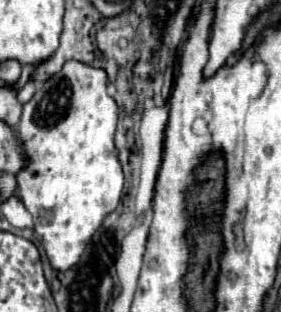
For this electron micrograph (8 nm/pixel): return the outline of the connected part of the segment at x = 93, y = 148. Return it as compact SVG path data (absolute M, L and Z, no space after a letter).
M77 60L65 62L61 72L49 80L37 84L35 96L23 106L19 122L19 138L23 140L25 152L31 164L17 176L19 196L35 220L35 232L43 236L41 244L55 270L69 270L81 258L87 242L101 226L103 218L111 214L123 192L123 170L115 156L115 124L119 108L107 94L107 72Z

